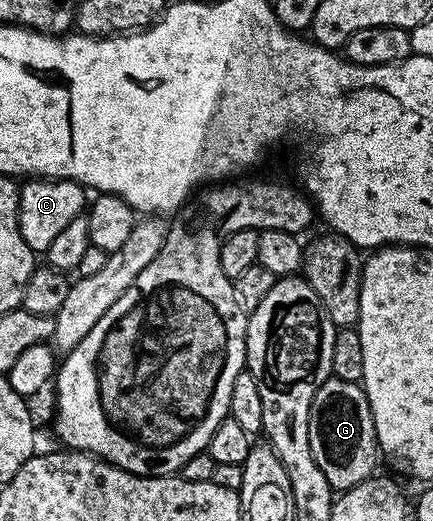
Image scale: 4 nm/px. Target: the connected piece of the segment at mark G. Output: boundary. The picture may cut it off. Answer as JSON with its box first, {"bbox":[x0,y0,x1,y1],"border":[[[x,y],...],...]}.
{"bbox":[309,376,381,490],"border":[[[330,376],[315,392],[309,411],[309,447],[317,467],[321,467],[321,475],[329,479],[332,490],[357,487],[376,472],[375,464],[381,461],[377,427],[373,423],[367,393],[360,382]]]}

